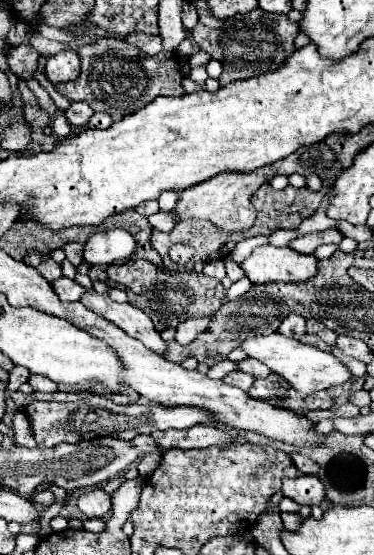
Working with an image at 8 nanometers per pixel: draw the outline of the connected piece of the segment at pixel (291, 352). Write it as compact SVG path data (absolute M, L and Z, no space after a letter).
M278 331L276 333L270 333L270 335L248 337L246 341L240 343L240 349L248 357L254 357L254 359L262 361L274 373L282 375L302 395L312 395L314 391L328 389L332 385L340 385L340 383L344 383L344 381L350 379L350 371L332 353L326 353L326 351L322 351L318 347L300 343L296 339L288 339L288 337L280 335Z

